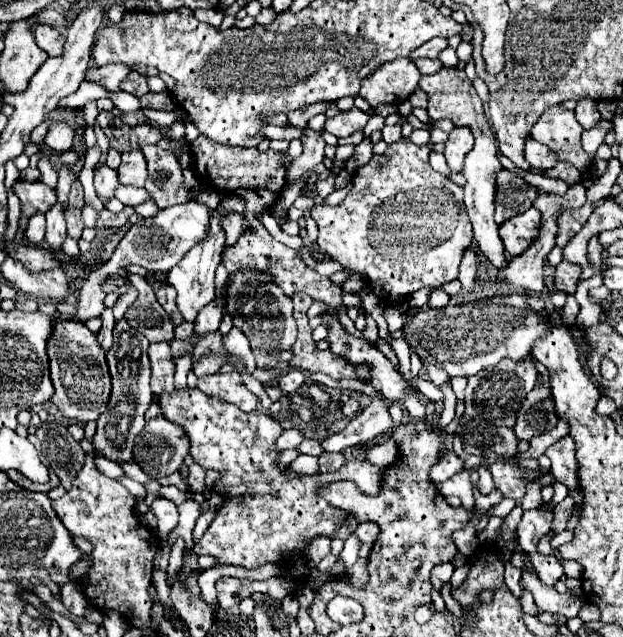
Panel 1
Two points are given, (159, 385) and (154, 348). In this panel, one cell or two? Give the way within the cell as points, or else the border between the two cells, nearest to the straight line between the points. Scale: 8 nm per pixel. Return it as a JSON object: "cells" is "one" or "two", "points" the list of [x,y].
{"cells":"one","points":[[157,367]]}

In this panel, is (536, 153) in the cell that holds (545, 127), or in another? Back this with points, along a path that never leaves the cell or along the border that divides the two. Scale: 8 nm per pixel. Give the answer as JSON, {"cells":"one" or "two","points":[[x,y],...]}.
{"cells":"two","points":[[530,136],[536,142],[542,143],[543,145],[546,145],[549,149],[551,149],[551,151],[554,151],[557,154],[558,161]]}

